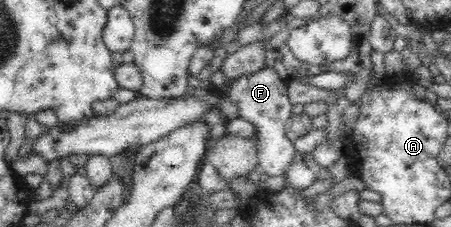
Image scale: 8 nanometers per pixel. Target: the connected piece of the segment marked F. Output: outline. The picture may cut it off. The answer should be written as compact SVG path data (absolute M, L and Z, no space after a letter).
M266 67L249 73L244 80L227 81L220 70L210 79L214 84L215 91L224 88L231 102L238 106L239 115L254 126L255 134L252 138L257 149L260 173L270 177L286 177L286 171L288 171L294 155L298 152L295 148L295 142L286 136L286 130L284 130L286 121L293 114L292 104L288 100L286 81L280 79L280 76L273 69Z

